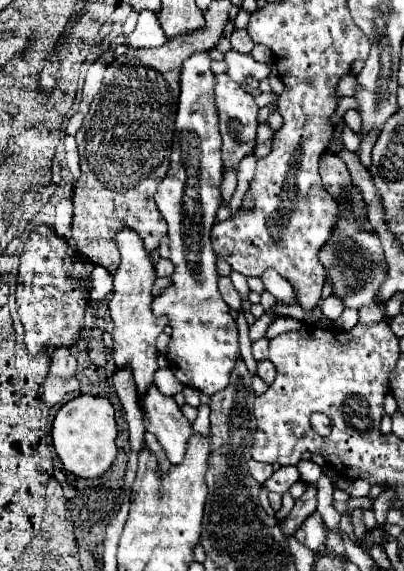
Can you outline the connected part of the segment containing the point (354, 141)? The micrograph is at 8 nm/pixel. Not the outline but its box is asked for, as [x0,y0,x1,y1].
[342,126,361,152]

